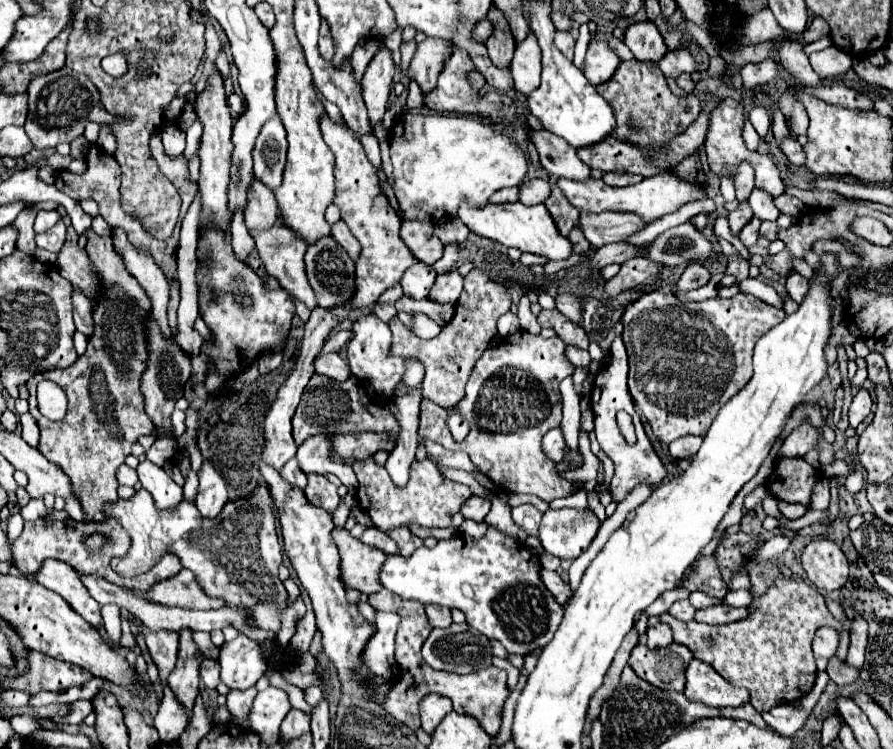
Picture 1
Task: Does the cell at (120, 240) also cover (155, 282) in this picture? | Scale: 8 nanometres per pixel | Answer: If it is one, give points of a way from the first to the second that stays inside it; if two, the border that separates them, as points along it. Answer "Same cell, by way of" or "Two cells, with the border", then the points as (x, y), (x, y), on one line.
Same cell, by way of (140, 264)

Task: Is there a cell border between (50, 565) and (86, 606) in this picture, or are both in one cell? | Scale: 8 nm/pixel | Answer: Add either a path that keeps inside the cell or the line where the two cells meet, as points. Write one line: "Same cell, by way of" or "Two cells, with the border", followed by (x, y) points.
Same cell, by way of (65, 588)

